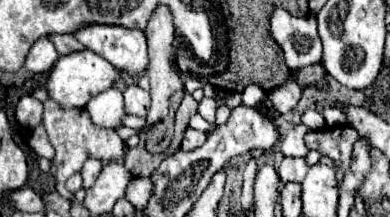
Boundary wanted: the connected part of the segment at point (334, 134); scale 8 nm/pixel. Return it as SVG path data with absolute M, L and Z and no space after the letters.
M335 125L335 129L317 129L313 133L307 133L305 137L307 149L315 149L321 155L333 159L337 181L343 181L343 173L347 173L347 165L351 165L351 149L355 141L359 141L359 133L355 133L351 125Z

